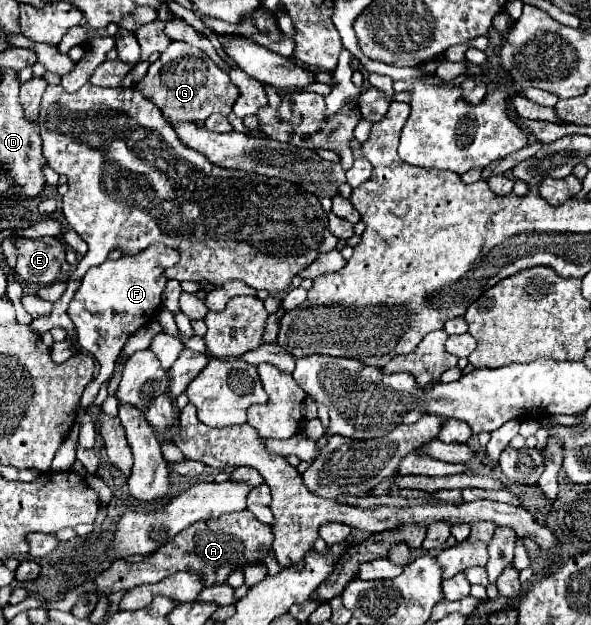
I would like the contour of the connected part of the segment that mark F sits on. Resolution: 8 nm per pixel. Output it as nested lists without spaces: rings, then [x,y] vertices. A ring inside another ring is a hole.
[[[148,246],[146,250],[142,250],[142,254],[136,256],[122,256],[118,260],[106,260],[104,264],[96,266],[94,270],[88,270],[86,276],[82,278],[74,298],[68,304],[68,316],[76,326],[76,340],[80,344],[82,350],[86,350],[90,356],[94,356],[94,360],[100,364],[100,374],[86,386],[80,402],[82,408],[88,408],[94,400],[94,396],[98,394],[98,388],[110,378],[110,374],[114,372],[114,362],[124,346],[124,342],[128,340],[130,334],[134,334],[140,326],[148,324],[150,320],[154,320],[154,312],[160,308],[160,294],[164,290],[166,278],[162,276],[164,268],[174,266],[178,262],[178,252],[170,250],[168,246]]]

